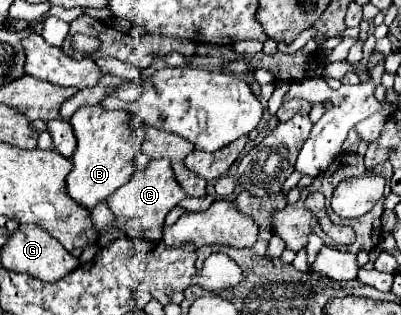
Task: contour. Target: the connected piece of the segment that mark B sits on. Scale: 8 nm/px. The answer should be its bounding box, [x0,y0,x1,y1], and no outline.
[66,103,144,209]

